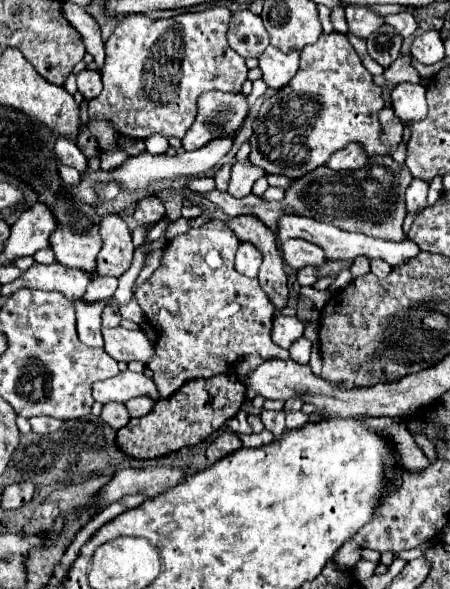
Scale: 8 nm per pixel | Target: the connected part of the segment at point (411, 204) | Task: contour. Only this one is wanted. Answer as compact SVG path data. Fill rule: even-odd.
M414 180L406 192L406 212L416 214L426 208L426 194L428 194L428 184L424 180Z

